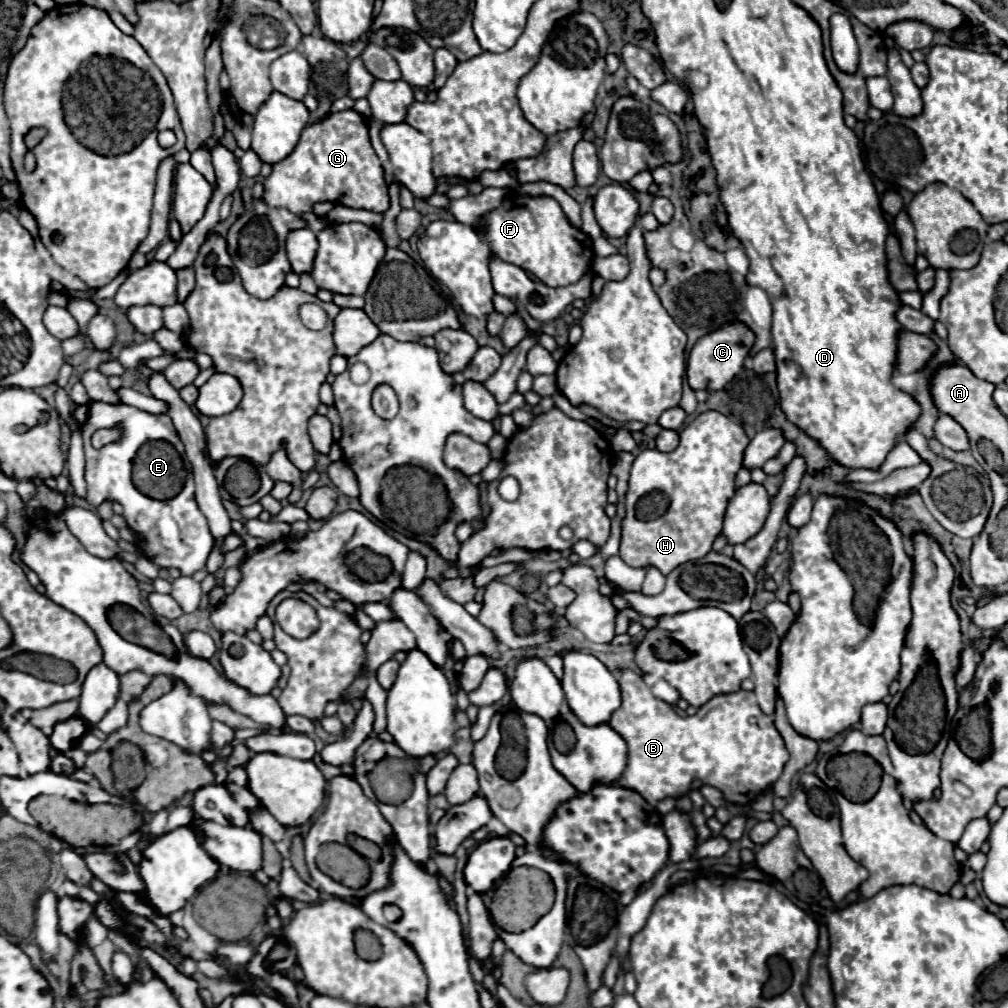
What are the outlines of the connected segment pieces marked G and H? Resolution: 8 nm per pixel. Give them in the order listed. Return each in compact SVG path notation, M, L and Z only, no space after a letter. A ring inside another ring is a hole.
M355 110L329 114L327 120L307 126L295 150L273 166L271 176L263 182L265 200L271 206L287 208L295 214L311 212L317 202L339 202L349 208L387 212L389 194L381 162L369 142L367 124Z
M709 410L699 414L691 424L687 424L681 434L679 434L681 442L679 446L665 454L659 450L651 450L645 448L637 454L633 466L631 466L631 478L629 478L629 488L625 494L625 518L621 522L621 548L619 548L619 556L623 558L625 564L633 566L633 568L641 568L641 566L655 566L661 574L669 574L673 568L677 568L679 564L685 564L689 560L697 560L703 558L715 538L721 534L723 528L723 516L725 516L725 508L731 500L731 496L735 494L735 474L741 468L741 460L743 460L743 450L749 444L749 438L745 434L745 430L731 422L727 416L723 416L721 412ZM659 490L661 494L665 494L669 498L669 508L665 514L661 514L657 520L653 522L645 522L637 518L637 502L641 496Z

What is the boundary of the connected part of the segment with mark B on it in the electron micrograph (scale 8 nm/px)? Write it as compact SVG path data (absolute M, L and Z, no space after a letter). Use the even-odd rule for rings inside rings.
M623 668L617 680L621 686L623 704L611 716L609 724L629 746L627 768L617 784L621 784L621 788L639 792L651 806L667 796L685 796L695 778L699 778L703 784L719 788L727 802L749 806L781 776L783 766L789 760L789 752L774 726L774 717L767 716L761 710L755 700L755 692L739 690L733 694L713 696L707 706L697 710L697 714L685 718L677 716L675 732L675 714L667 716L667 710L673 708L653 696L641 674ZM683 736L691 744L683 744ZM679 746L693 746L689 748L693 750L693 756L681 754L679 750L683 748Z

